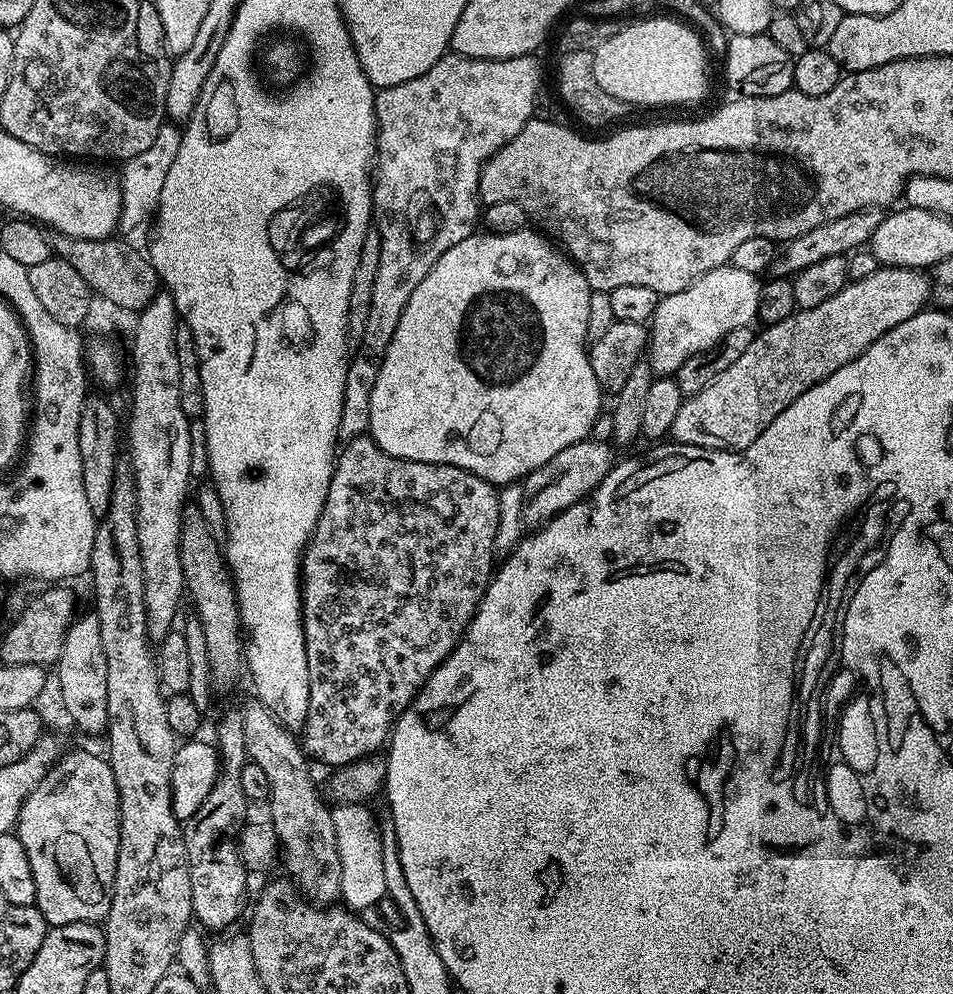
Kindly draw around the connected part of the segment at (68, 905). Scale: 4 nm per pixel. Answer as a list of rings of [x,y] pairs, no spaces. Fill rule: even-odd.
[[[65,751],[46,778],[42,778],[42,782],[38,782],[36,789],[26,798],[14,832],[20,837],[26,858],[30,858],[36,895],[34,907],[49,926],[57,928],[74,922],[94,924],[107,917],[118,862],[120,799],[112,767],[103,755]]]

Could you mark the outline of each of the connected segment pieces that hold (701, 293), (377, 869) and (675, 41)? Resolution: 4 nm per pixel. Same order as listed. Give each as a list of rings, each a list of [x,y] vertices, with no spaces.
[[[729,262],[695,277],[682,290],[669,296],[661,296],[650,321],[650,341],[646,349],[653,373],[660,378],[671,377],[678,366],[686,362],[686,358],[712,348],[726,334],[730,334],[730,330],[749,327],[753,323],[751,320],[757,319],[761,283],[760,276],[749,274],[747,270],[738,270],[738,266]]]
[[[339,803],[332,808],[331,814],[342,867],[341,901],[356,912],[375,907],[387,895],[378,824],[374,816],[360,809],[359,803]]]
[[[664,14],[628,23],[636,24],[623,25],[592,52],[598,86],[630,106],[688,104],[698,99],[708,84],[708,72],[704,69],[706,49],[695,31]]]

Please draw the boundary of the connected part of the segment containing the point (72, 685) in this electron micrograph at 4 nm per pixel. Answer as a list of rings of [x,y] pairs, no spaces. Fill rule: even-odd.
[[[95,611],[77,615],[66,630],[60,656],[54,665],[54,680],[60,683],[60,700],[68,716],[88,736],[96,736],[108,727],[106,710],[106,654],[102,651],[102,630]]]

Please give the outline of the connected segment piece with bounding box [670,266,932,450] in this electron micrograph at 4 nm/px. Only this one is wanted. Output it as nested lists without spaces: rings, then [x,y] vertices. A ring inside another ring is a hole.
[[[881,267],[874,274],[861,280],[853,280],[844,285],[834,298],[826,298],[813,308],[802,308],[792,313],[790,318],[782,318],[782,322],[761,327],[755,333],[742,358],[730,362],[726,370],[710,381],[705,388],[698,390],[693,396],[687,397],[678,410],[670,429],[670,436],[677,444],[693,444],[703,448],[723,448],[725,450],[739,450],[750,447],[810,386],[830,378],[834,370],[846,366],[854,358],[858,358],[870,345],[878,342],[882,334],[894,330],[906,318],[914,318],[929,307],[932,300],[932,281],[927,271],[919,268],[886,268]]]

